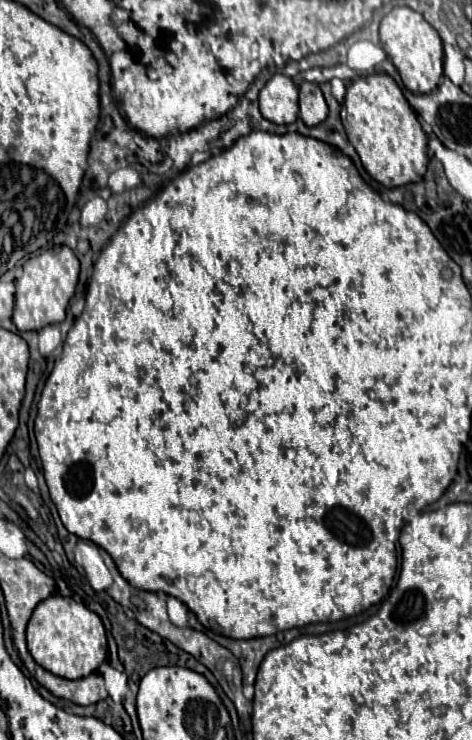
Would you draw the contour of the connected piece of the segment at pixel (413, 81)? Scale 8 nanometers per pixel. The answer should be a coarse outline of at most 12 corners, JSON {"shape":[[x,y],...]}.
{"shape":[[392,8],[380,44],[412,92],[442,78],[442,40],[422,14]]}

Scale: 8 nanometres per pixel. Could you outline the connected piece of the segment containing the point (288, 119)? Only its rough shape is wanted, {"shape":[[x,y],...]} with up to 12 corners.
{"shape":[[284,74],[260,90],[260,112],[276,124],[298,118],[298,88]]}

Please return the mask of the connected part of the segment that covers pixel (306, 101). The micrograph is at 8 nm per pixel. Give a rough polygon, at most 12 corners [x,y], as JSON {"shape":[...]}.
{"shape":[[300,84],[300,120],[316,126],[328,116],[322,90]]}

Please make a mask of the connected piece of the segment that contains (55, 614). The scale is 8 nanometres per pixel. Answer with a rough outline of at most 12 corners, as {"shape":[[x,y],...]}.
{"shape":[[58,594],[28,622],[32,658],[66,680],[108,656],[100,616]]}

